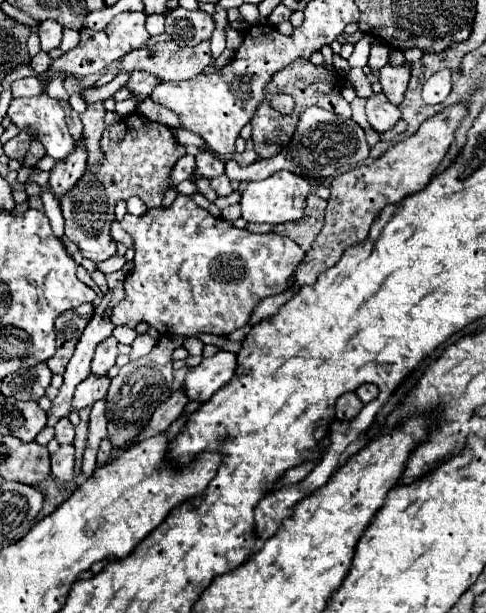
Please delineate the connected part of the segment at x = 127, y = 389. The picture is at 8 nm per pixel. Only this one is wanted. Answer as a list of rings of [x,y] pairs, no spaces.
[[[165,335],[165,359],[163,359],[163,351],[159,347],[155,347],[149,355],[121,367],[119,375],[111,379],[109,391],[105,395],[105,403],[107,403],[105,415],[109,421],[107,437],[113,445],[113,449],[125,449],[137,435],[141,435],[145,425],[151,421],[151,415],[157,409],[157,405],[163,403],[171,395],[171,391],[173,391],[171,353],[173,353],[173,349],[181,347],[183,341],[185,339],[181,339],[181,337]]]

